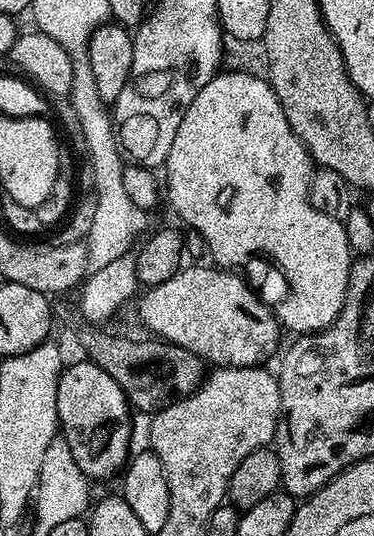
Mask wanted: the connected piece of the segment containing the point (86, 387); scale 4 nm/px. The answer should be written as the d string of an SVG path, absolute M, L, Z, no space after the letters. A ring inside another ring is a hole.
M80 358L77 364L69 363L60 373L58 382L58 425L63 438L69 443L74 459L89 481L104 480L121 471L130 459L128 443L132 440L132 416L122 386L102 370Z

